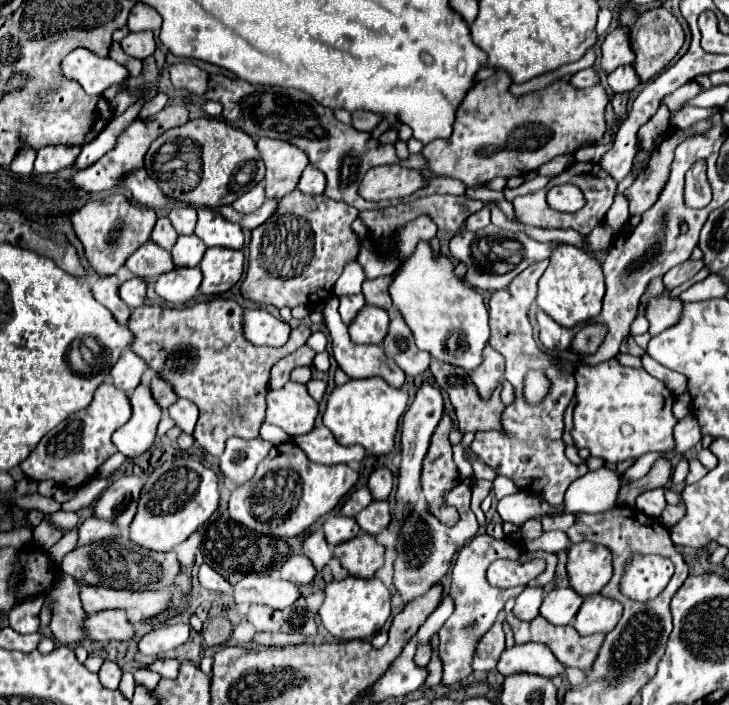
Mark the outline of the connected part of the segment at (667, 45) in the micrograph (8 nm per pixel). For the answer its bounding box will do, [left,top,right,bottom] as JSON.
[620,7,684,81]

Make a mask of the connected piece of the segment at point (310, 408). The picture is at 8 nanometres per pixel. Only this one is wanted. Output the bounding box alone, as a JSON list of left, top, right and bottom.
[266,381,318,437]

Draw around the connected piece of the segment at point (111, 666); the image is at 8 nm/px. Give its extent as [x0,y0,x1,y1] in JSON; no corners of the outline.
[98,661,122,689]

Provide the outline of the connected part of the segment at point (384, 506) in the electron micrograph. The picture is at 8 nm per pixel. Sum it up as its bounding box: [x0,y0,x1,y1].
[356,501,392,535]

